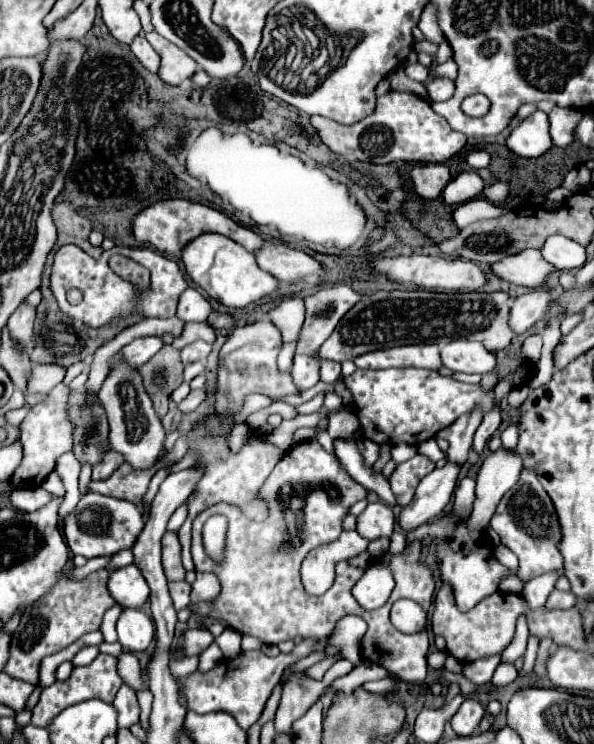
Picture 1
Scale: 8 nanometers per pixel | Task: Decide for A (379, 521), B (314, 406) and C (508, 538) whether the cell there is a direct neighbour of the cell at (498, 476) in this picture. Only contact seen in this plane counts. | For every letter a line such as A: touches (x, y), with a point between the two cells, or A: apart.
A: apart
B: apart
C: touches (504, 494)

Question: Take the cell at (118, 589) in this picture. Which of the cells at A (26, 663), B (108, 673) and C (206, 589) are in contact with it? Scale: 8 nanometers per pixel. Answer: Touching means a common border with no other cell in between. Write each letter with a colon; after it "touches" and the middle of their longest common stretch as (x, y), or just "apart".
A: touches (108, 591)
B: apart
C: apart

